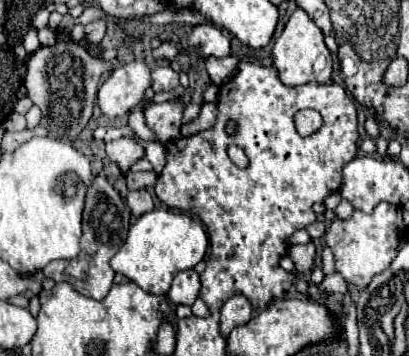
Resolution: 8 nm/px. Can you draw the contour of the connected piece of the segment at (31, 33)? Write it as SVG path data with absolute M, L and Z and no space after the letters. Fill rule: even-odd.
M31 27L31 29L27 31L27 35L23 37L23 45L25 45L25 49L27 49L29 55L41 47L41 43L39 43L39 39L37 39L37 31L35 31L33 27Z

